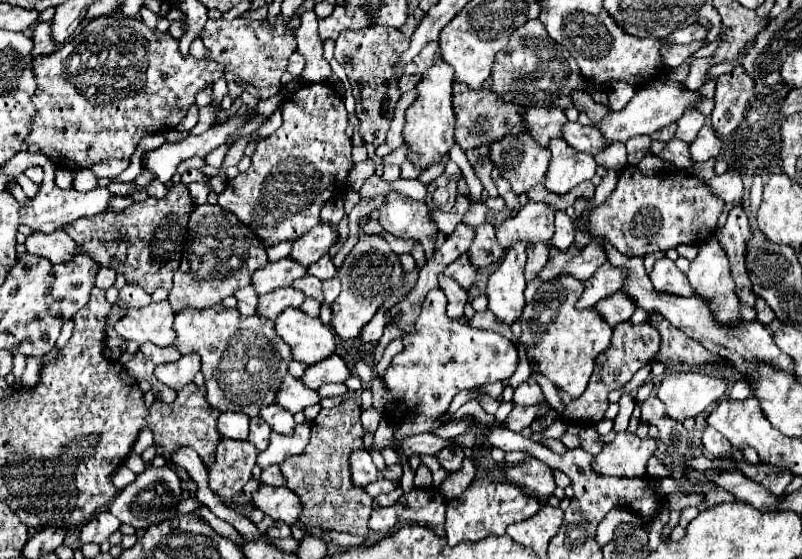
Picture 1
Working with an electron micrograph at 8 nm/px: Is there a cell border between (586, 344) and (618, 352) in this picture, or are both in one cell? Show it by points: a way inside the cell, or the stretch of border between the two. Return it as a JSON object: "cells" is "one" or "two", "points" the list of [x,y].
{"cells":"two","points":[[558,389],[566,391],[574,398],[580,397],[584,393],[592,377],[596,358],[610,347],[613,329]]}

